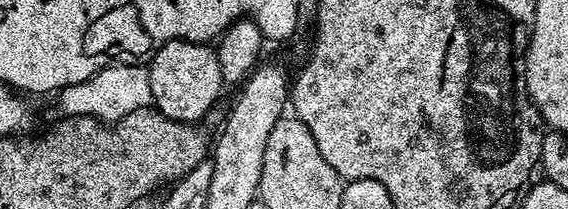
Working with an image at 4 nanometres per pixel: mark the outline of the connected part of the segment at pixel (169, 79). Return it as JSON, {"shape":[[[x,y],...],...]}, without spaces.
{"shape":[[[169,41],[162,49],[157,50],[148,62],[147,68],[151,75],[151,95],[153,96],[153,105],[157,112],[167,115],[169,119],[176,121],[187,121],[190,123],[200,122],[200,117],[205,117],[213,109],[213,104],[221,97],[221,89],[223,90],[223,82],[221,80],[221,72],[219,71],[219,59],[217,58],[216,48],[210,47],[208,44],[199,41]]]}

